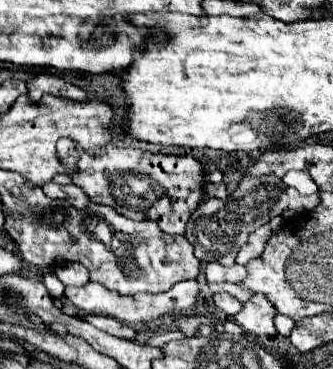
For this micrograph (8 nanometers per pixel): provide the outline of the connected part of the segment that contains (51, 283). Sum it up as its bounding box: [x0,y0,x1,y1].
[43,273,63,297]

